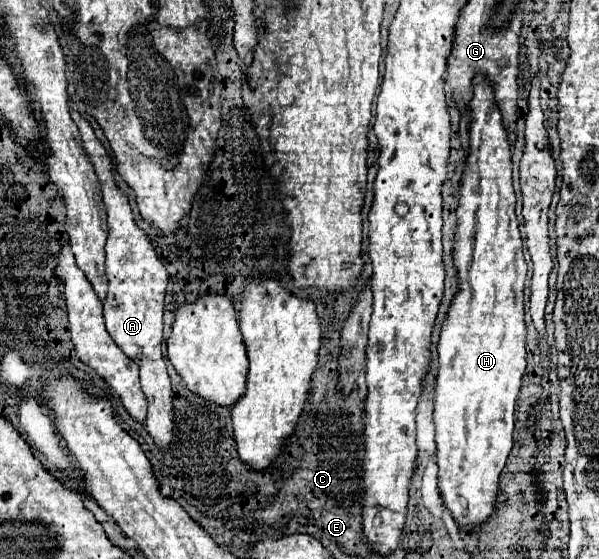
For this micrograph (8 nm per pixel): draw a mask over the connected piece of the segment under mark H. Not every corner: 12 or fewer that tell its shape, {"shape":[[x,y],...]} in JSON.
{"shape":[[476,75],[460,291],[438,343],[438,489],[498,503],[526,371],[512,149]]}

